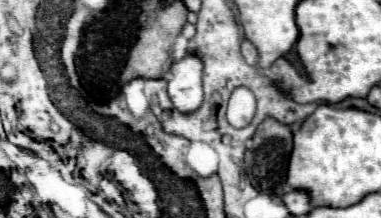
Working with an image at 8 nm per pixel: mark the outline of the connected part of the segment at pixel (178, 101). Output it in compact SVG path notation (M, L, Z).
M188 51L182 59L176 59L170 65L172 79L168 81L168 95L174 107L182 113L196 111L204 101L202 67L202 59L194 51Z

